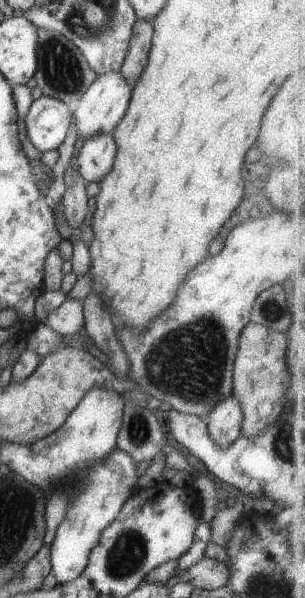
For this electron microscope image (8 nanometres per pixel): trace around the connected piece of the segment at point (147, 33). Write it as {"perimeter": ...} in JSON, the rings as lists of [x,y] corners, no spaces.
{"perimeter":[[[136,18],[131,26],[129,47],[124,62],[119,68],[122,78],[130,85],[140,76],[140,71],[147,61],[147,54],[153,35],[153,28],[148,20]]]}

